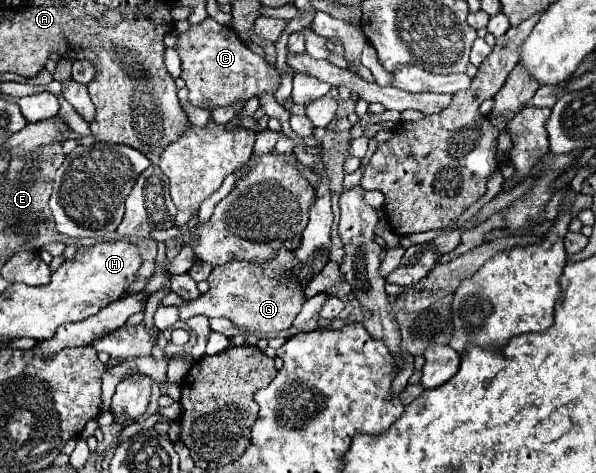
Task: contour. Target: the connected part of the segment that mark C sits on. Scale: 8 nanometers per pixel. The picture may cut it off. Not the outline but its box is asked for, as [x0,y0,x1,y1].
[177,17,283,111]

